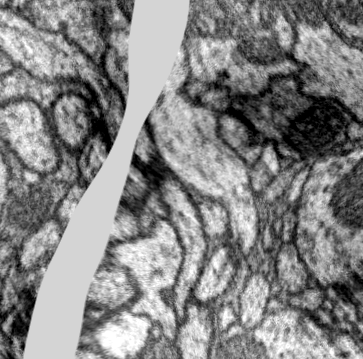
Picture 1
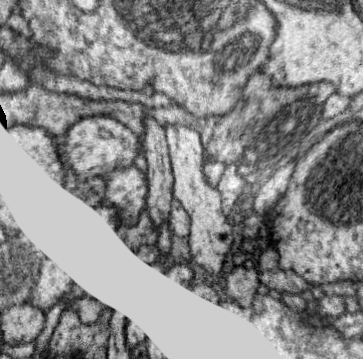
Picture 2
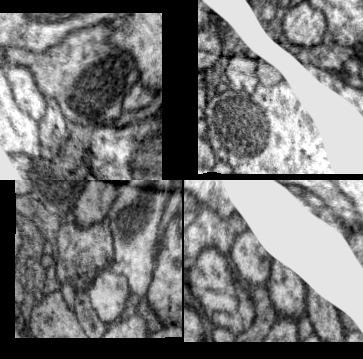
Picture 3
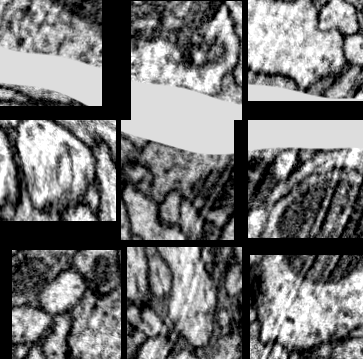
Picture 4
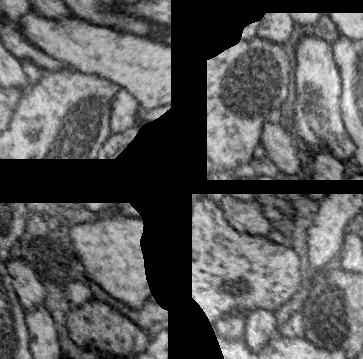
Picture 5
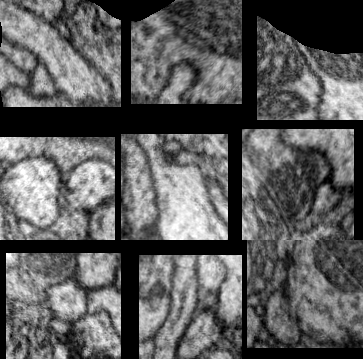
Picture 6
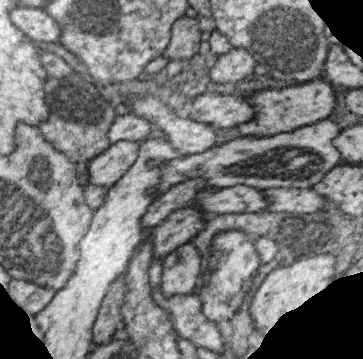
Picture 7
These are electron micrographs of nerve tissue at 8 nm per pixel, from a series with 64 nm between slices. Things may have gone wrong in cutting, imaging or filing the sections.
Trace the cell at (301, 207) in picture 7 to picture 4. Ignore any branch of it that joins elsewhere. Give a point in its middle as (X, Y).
(24, 325)

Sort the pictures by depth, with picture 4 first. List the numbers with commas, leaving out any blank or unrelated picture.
4, 2, 6, 1, 3, 7, 5

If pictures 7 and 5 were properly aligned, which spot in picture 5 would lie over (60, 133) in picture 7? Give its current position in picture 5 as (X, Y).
(361, 331)

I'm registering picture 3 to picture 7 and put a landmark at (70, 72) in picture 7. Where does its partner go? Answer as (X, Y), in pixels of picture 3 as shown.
(123, 109)

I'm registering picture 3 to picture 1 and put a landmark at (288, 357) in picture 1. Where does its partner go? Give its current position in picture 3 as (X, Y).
(286, 136)

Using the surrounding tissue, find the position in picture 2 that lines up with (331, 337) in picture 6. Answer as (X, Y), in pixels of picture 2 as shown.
(333, 275)

